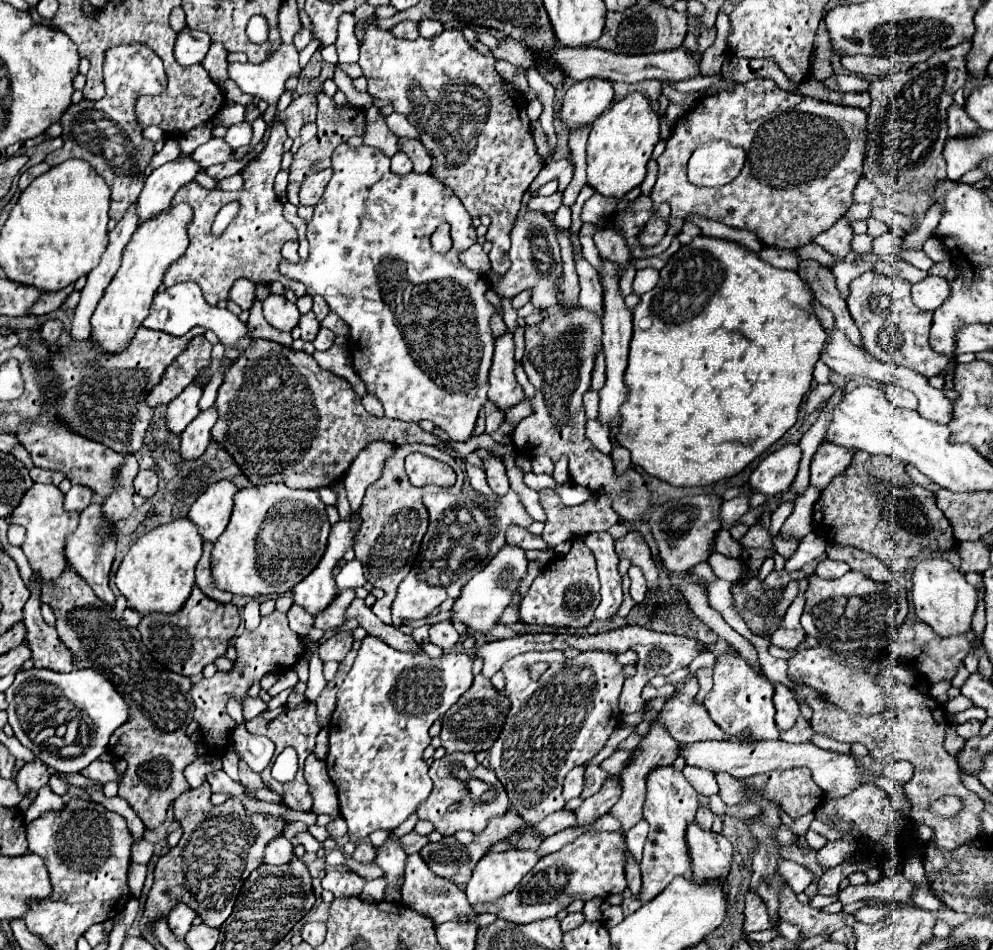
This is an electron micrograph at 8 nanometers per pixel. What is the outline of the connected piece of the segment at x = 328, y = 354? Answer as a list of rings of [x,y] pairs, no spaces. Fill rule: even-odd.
[[[332,344],[332,346],[330,346],[328,350],[324,350],[324,352],[318,352],[318,350],[316,350],[312,356],[314,356],[314,360],[316,360],[322,368],[328,368],[328,370],[336,372],[338,376],[346,378],[350,384],[354,384],[354,390],[358,392],[358,396],[362,396],[362,394],[366,392],[362,380],[356,376],[354,368],[352,368],[352,360],[350,360],[350,358],[346,356],[346,352],[344,352],[344,346]]]

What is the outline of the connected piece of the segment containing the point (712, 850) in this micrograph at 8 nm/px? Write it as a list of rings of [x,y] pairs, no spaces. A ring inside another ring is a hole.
[[[696,822],[686,828],[686,846],[696,880],[724,880],[732,862],[732,844],[716,832],[702,830]]]

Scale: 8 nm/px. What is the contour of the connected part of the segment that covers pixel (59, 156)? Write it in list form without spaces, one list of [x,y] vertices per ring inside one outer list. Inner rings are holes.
[[[138,42],[108,48],[104,54],[103,77],[106,96],[102,100],[82,100],[66,108],[60,118],[60,124],[66,126],[66,134],[62,134],[64,146],[48,154],[46,162],[50,166],[70,158],[90,162],[112,190],[110,218],[120,220],[128,204],[138,200],[144,188],[144,170],[154,154],[154,144],[142,136],[142,128],[134,120],[134,102],[140,94],[160,94],[160,88],[166,88],[166,74],[162,60],[152,52],[152,48]],[[74,140],[82,140],[82,144]]]

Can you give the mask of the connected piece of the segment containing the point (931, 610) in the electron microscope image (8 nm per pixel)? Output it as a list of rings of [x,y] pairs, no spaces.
[[[918,560],[912,572],[912,602],[916,616],[932,626],[938,636],[956,636],[970,628],[976,608],[976,590],[972,584],[966,582],[964,574],[948,560]]]

